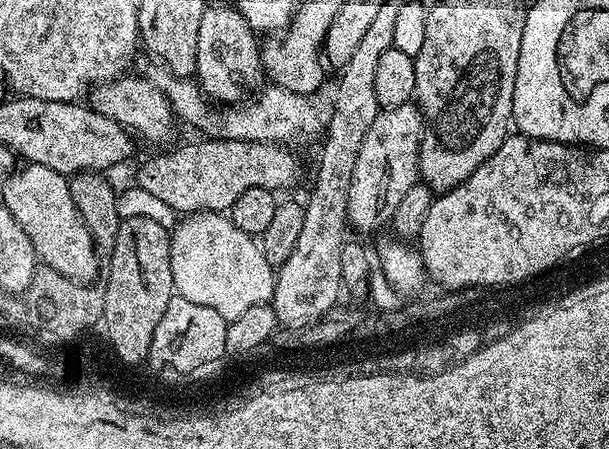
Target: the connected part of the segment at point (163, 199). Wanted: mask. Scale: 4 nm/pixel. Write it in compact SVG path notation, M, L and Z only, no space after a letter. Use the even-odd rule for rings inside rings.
M196 138L193 144L184 144L173 152L164 152L161 156L152 156L136 172L136 184L148 196L153 196L160 204L173 208L179 214L193 212L227 213L246 194L246 190L261 188L277 194L284 194L287 188L296 188L300 184L300 164L288 153L285 147L276 144L263 144L253 140L213 140Z

